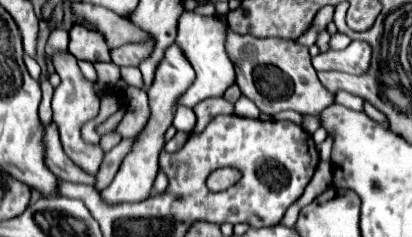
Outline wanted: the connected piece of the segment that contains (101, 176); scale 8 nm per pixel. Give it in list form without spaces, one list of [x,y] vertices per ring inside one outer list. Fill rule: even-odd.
[[[134,138],[122,140],[118,146],[114,146],[110,152],[104,154],[104,160],[102,160],[102,164],[100,164],[100,170],[98,170],[98,174],[96,174],[96,184],[94,184],[94,188],[96,188],[98,192],[104,190],[104,188],[112,182],[112,178],[114,178],[118,166],[120,166],[120,162],[122,162],[122,158],[126,156],[126,152],[130,152],[132,144],[134,144]]]

